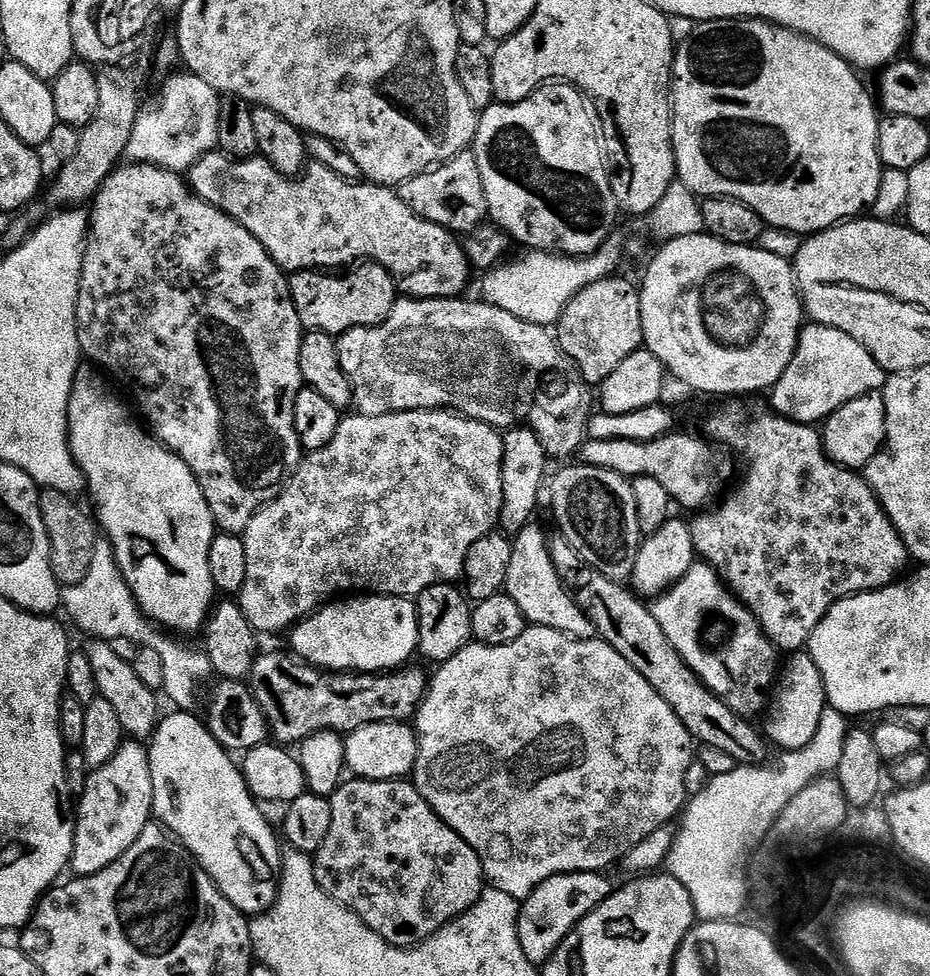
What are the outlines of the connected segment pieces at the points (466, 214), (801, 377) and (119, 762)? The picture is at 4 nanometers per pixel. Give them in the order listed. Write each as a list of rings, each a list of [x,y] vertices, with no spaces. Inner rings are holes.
[[[475,151],[460,152],[445,164],[410,178],[398,188],[402,202],[422,218],[457,234],[471,234],[489,219],[486,190],[478,170]],[[464,232],[464,233],[463,233]]]
[[[807,323],[801,329],[794,358],[771,389],[771,409],[788,420],[817,425],[832,416],[846,402],[862,394],[883,391],[888,373],[874,362],[873,355],[845,331],[825,324]]]
[[[125,739],[106,766],[87,773],[85,792],[78,796],[80,809],[75,809],[74,850],[71,871],[77,877],[93,876],[106,866],[118,862],[153,819],[154,786],[150,778],[148,748],[139,740]]]

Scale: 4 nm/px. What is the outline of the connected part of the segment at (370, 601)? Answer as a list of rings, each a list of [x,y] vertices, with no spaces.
[[[356,594],[351,598],[336,598],[319,607],[310,616],[305,616],[299,624],[291,629],[291,651],[325,672],[390,672],[403,668],[420,647],[418,634],[418,614],[415,603],[407,596],[378,596],[375,594]]]

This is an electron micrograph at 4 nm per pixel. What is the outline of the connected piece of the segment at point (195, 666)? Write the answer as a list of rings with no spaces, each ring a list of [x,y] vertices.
[[[106,538],[97,539],[94,558],[90,561],[86,578],[82,578],[82,582],[74,586],[64,588],[60,594],[60,603],[62,612],[85,632],[85,637],[109,642],[114,638],[130,638],[130,642],[154,649],[162,657],[162,666],[166,670],[163,695],[168,695],[176,703],[173,705],[177,709],[191,709],[191,704],[196,700],[196,691],[200,688],[200,680],[213,679],[211,660],[204,650],[183,644],[180,641],[183,639],[161,630],[140,611],[138,602],[118,566],[112,544]]]

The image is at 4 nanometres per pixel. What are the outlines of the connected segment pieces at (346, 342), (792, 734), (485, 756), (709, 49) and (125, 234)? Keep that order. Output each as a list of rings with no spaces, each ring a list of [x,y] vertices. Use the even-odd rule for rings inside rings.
[[[400,298],[381,324],[372,328],[351,328],[339,337],[336,352],[340,355],[342,370],[352,383],[355,411],[361,416],[381,416],[391,412],[413,412],[419,408],[438,408],[458,412],[497,430],[507,430],[525,422],[537,434],[549,457],[575,457],[586,439],[585,424],[592,413],[590,406],[594,404],[593,397],[590,398],[591,389],[582,380],[576,365],[567,358],[562,359],[559,345],[549,329],[524,322],[482,300],[464,299]],[[560,360],[561,380],[537,393],[540,370],[546,374],[556,369]]]
[[[801,650],[791,653],[787,660],[788,665],[785,668],[783,665],[778,676],[778,683],[771,693],[770,703],[766,708],[768,721],[762,724],[762,728],[773,745],[776,743],[780,747],[778,749],[792,752],[806,747],[814,738],[814,734],[818,732],[822,714],[828,704],[828,695],[824,689],[822,674],[809,652]]]
[[[529,626],[521,636],[514,638],[514,642],[506,642],[506,646],[486,646],[475,642],[467,644],[462,651],[454,654],[454,658],[450,658],[445,664],[439,665],[435,671],[436,676],[434,672],[428,686],[428,692],[424,695],[424,700],[414,717],[416,741],[418,742],[414,783],[416,789],[422,794],[422,798],[426,798],[428,805],[436,811],[438,818],[442,822],[446,822],[446,826],[450,826],[450,830],[457,832],[478,854],[484,867],[485,877],[490,881],[491,887],[502,890],[514,897],[515,900],[523,902],[528,899],[535,888],[542,886],[542,882],[555,876],[570,874],[571,872],[603,873],[608,870],[604,868],[610,867],[611,864],[619,865],[624,857],[630,854],[630,850],[634,850],[634,846],[638,846],[638,842],[646,842],[646,838],[650,838],[650,834],[654,834],[654,830],[669,827],[673,823],[671,820],[674,819],[673,821],[675,821],[681,815],[686,804],[686,797],[689,795],[688,771],[691,770],[692,766],[694,768],[694,737],[688,733],[686,726],[682,726],[678,714],[674,714],[674,710],[670,710],[670,706],[666,706],[666,698],[662,698],[662,694],[658,694],[658,690],[654,690],[654,686],[650,686],[650,682],[646,682],[646,678],[642,678],[642,674],[638,674],[638,670],[634,670],[634,666],[630,666],[630,662],[626,662],[626,658],[622,658],[622,654],[618,654],[618,650],[614,650],[614,646],[610,646],[604,639],[578,640],[574,636],[567,636],[566,633],[553,628]]]
[[[705,20],[697,23],[692,31],[683,37],[684,41],[679,41],[678,47],[674,52],[672,61],[672,145],[674,146],[674,154],[676,155],[676,174],[679,183],[685,184],[690,191],[695,192],[697,197],[707,198],[710,196],[729,196],[731,200],[742,202],[746,206],[750,206],[750,210],[754,210],[764,220],[765,225],[774,228],[784,228],[787,232],[797,234],[815,234],[817,232],[825,232],[828,228],[834,228],[838,224],[843,224],[845,220],[851,220],[859,217],[861,214],[875,205],[878,194],[880,193],[880,174],[882,165],[880,155],[878,154],[878,130],[880,129],[881,113],[878,111],[877,101],[870,93],[864,89],[864,84],[859,80],[857,69],[853,65],[846,63],[838,54],[834,54],[834,50],[830,50],[826,46],[822,46],[817,40],[811,40],[809,36],[803,36],[800,32],[794,32],[791,28],[781,28],[778,24],[769,24],[767,20]]]
[[[124,162],[110,174],[110,178],[106,178],[106,182],[91,201],[88,243],[84,245],[84,261],[76,303],[76,329],[80,351],[87,359],[89,356],[93,360],[89,361],[109,377],[117,376],[120,380],[128,379],[132,383],[136,404],[140,407],[141,414],[148,419],[147,427],[159,443],[178,454],[178,458],[182,458],[182,462],[190,466],[194,478],[198,478],[198,486],[202,486],[202,494],[210,506],[210,514],[221,532],[243,534],[250,526],[254,514],[280,495],[280,489],[299,468],[302,459],[298,430],[294,430],[294,398],[298,398],[301,388],[305,387],[298,362],[305,329],[298,318],[298,310],[294,306],[288,282],[289,277],[284,269],[276,265],[274,258],[270,258],[262,242],[258,242],[258,238],[254,238],[254,234],[250,234],[246,226],[227,216],[221,208],[210,206],[210,202],[196,195],[181,173],[153,164]]]

